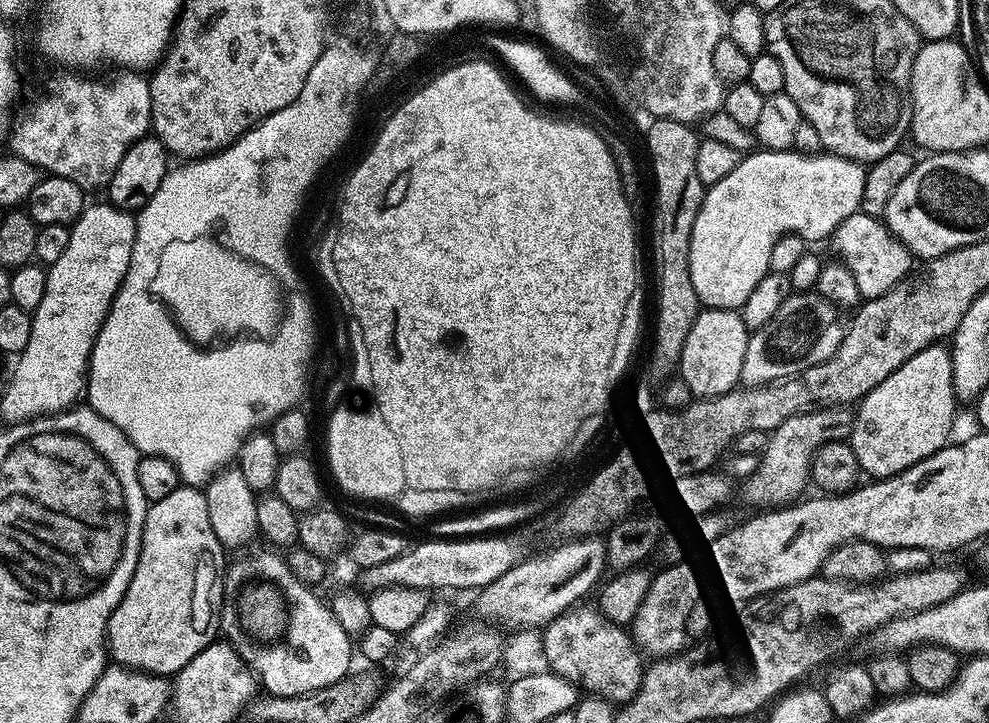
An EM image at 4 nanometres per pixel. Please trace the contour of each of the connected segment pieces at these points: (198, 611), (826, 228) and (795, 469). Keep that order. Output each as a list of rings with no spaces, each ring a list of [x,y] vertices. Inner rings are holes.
[[[181,486],[174,494],[158,498],[148,505],[144,519],[142,542],[138,554],[138,566],[134,566],[134,578],[122,594],[122,602],[110,614],[106,648],[117,665],[142,672],[151,672],[165,678],[180,672],[206,646],[218,636],[222,569],[225,567],[226,549],[218,542],[214,526],[210,526],[210,509],[206,507],[203,491],[196,486]]]
[[[756,150],[748,155],[722,178],[722,182],[705,191],[702,206],[694,218],[692,236],[688,239],[688,265],[692,285],[704,308],[739,310],[746,298],[750,298],[754,286],[768,275],[770,250],[774,250],[778,238],[794,235],[809,241],[827,241],[842,221],[861,211],[865,169],[855,160],[831,154],[805,156],[795,150]]]
[[[840,406],[817,408],[814,412],[800,412],[797,416],[786,418],[782,426],[770,433],[756,471],[743,481],[745,502],[753,504],[756,510],[772,510],[793,503],[801,495],[799,492],[809,487],[812,459],[819,448],[832,440],[847,441],[851,437],[853,417],[844,412],[847,411]]]

